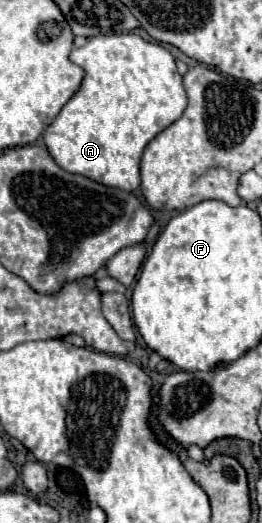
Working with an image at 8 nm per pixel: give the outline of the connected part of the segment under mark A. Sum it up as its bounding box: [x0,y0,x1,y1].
[45,34,187,192]

